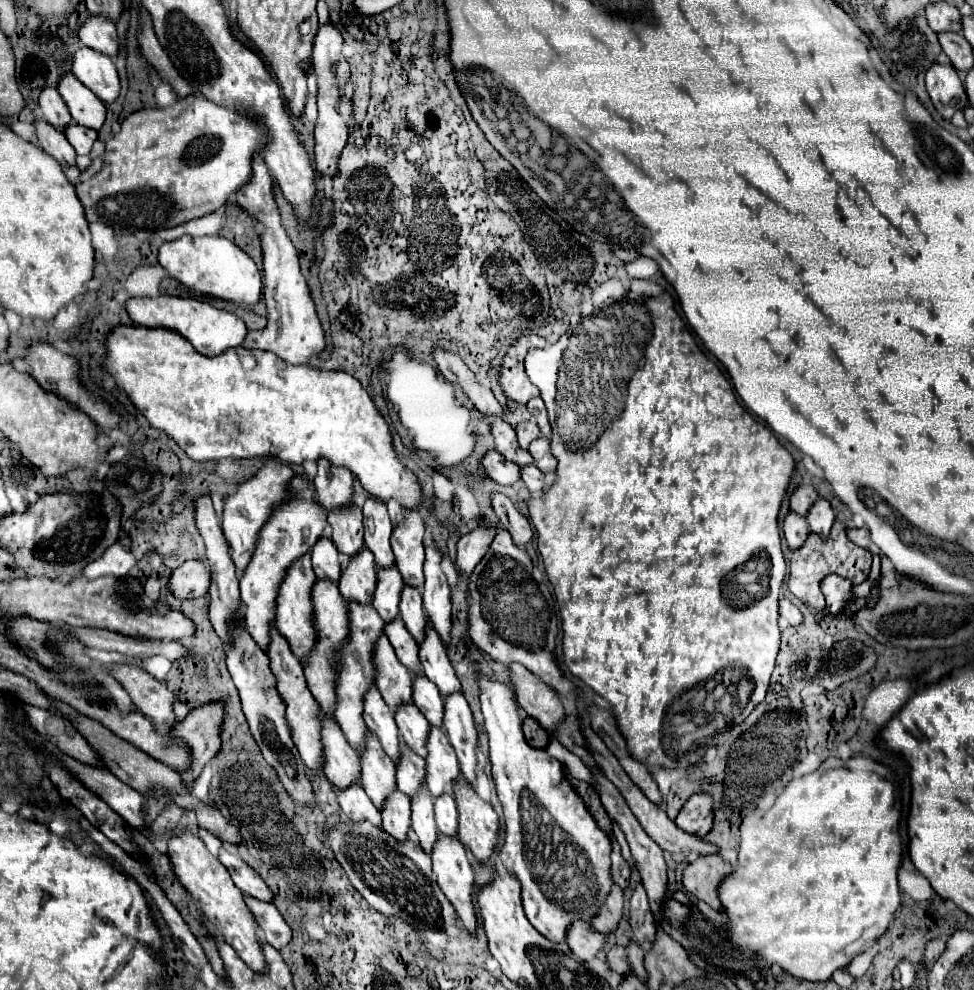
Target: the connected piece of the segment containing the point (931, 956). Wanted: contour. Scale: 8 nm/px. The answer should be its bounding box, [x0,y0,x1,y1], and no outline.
[923,940,945,970]

